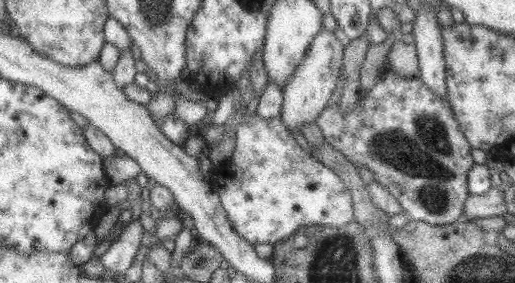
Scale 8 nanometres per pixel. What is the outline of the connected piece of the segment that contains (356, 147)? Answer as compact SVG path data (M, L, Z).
M389 69L383 74L383 77L381 77L380 81L371 90L372 91L365 98L358 99L356 107L349 114L343 114L340 111L338 104L336 104L331 107L328 106L315 119L318 129L322 131L324 135L324 139L327 143L331 144L335 150L343 153L351 163L354 163L357 169L361 165L365 165L368 169L371 169L371 172L375 176L375 181L383 186L383 188L389 190L389 193L399 201L400 205L403 207L404 213L409 217L409 219L424 221L431 225L447 225L449 223L457 222L459 215L463 213L465 201L470 195L468 190L468 174L476 163L471 157L472 147L467 141L465 134L463 134L458 121L450 109L448 97L439 98L432 91L433 89L429 89L420 78L403 78Z

